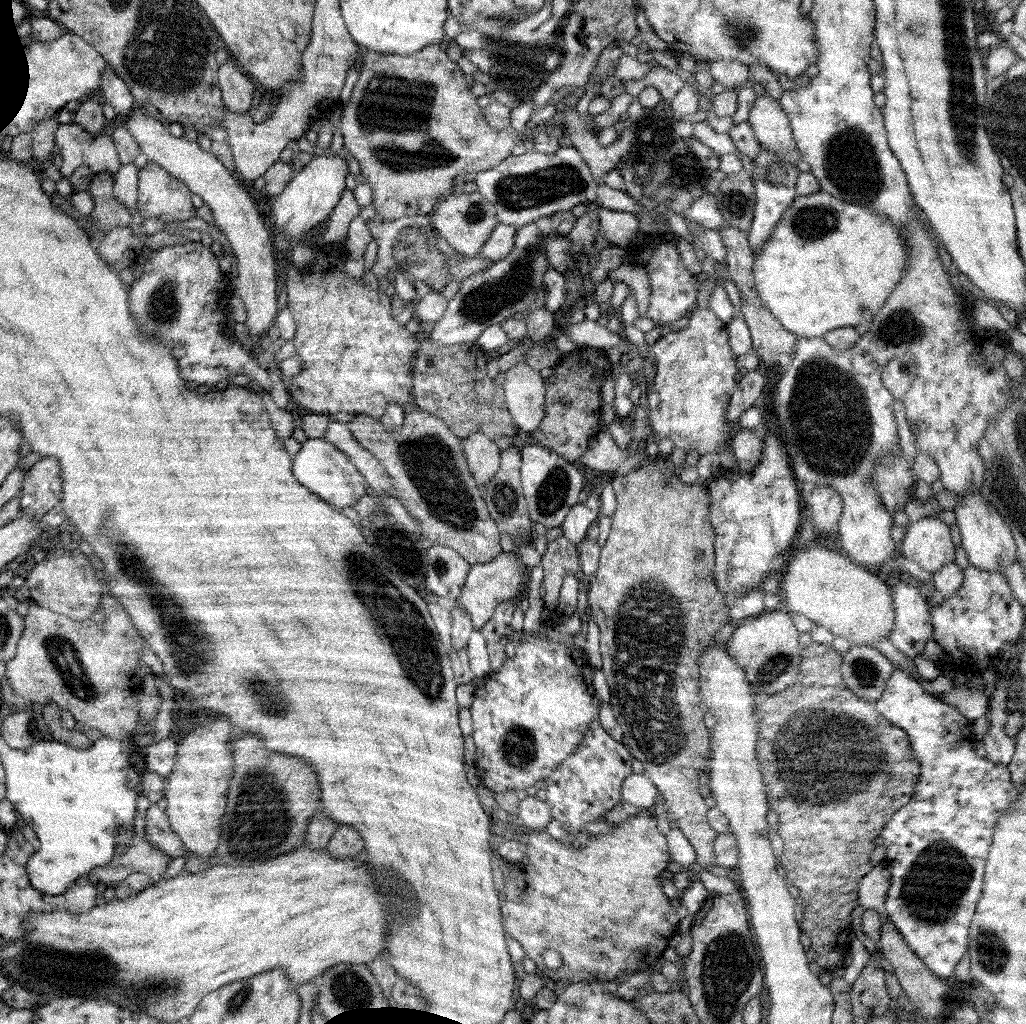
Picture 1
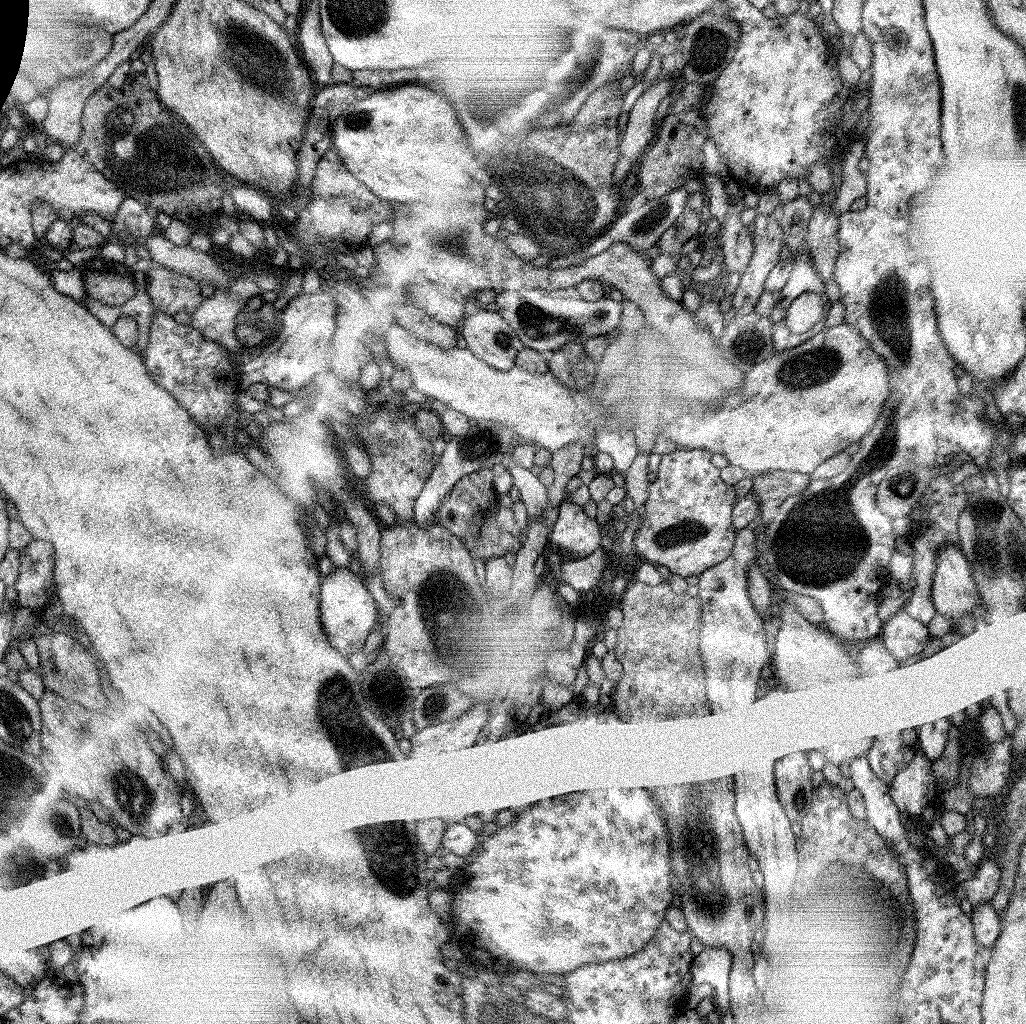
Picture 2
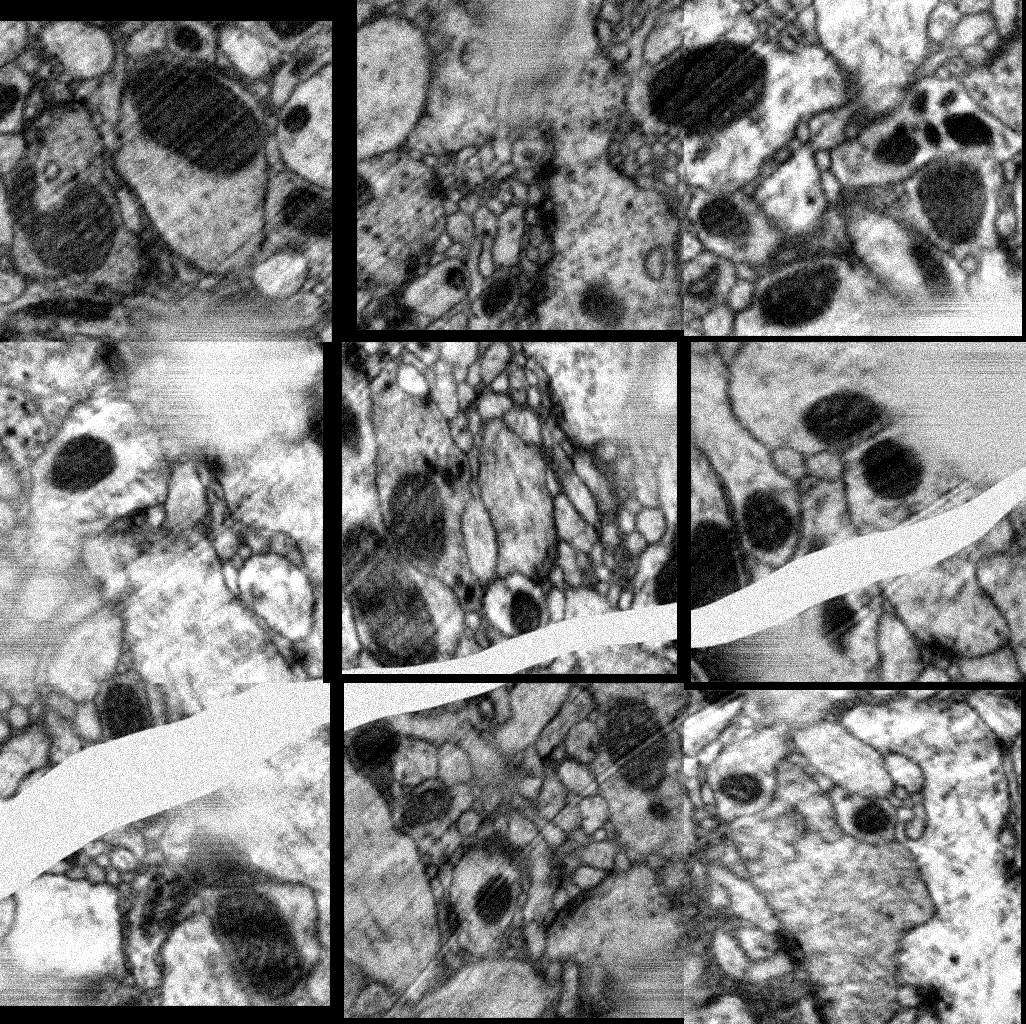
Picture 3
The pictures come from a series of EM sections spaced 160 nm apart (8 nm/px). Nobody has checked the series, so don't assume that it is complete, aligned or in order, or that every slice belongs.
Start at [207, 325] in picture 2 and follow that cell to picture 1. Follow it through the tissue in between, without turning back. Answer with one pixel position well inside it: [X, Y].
[332, 50]

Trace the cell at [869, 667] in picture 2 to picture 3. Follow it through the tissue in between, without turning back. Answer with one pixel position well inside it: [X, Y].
[905, 772]

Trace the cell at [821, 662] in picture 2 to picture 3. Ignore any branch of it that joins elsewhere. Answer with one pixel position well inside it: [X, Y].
[846, 759]

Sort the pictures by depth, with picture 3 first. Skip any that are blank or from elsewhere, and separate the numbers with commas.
3, 1, 2

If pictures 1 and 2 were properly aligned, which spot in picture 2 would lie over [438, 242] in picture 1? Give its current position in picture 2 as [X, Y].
[473, 354]

